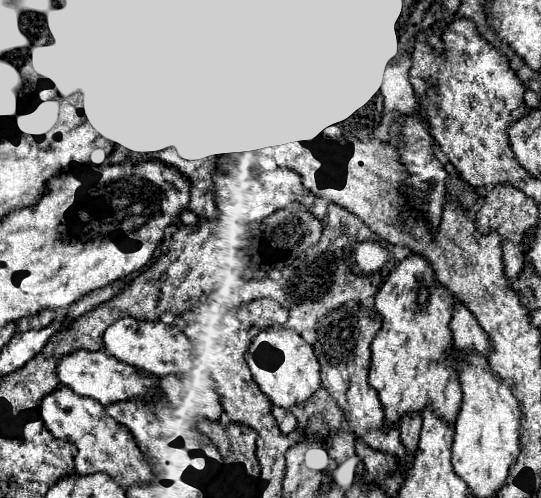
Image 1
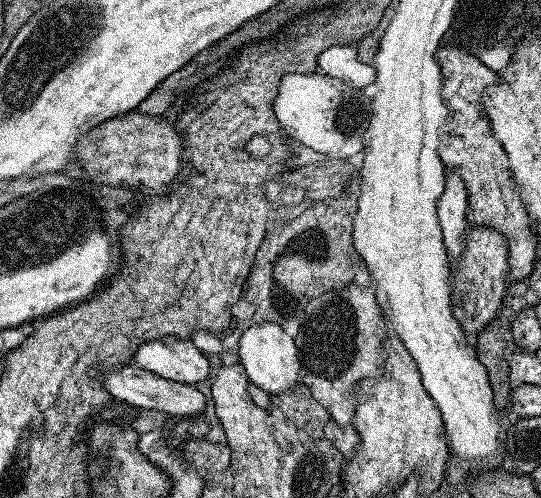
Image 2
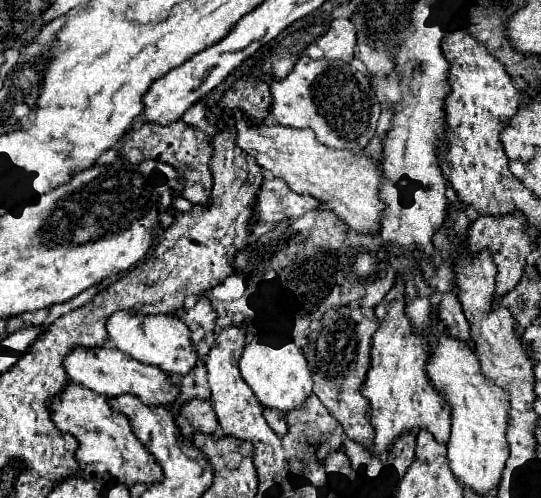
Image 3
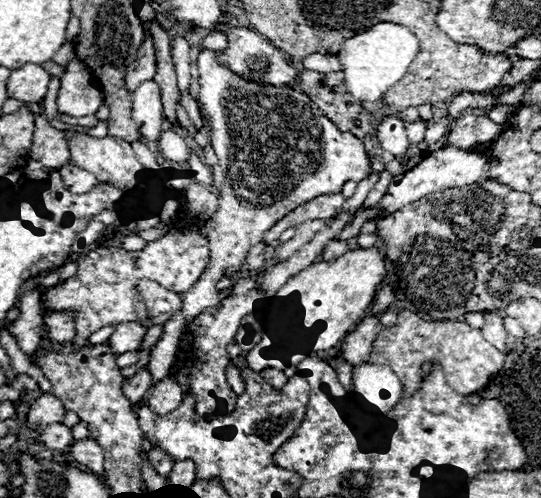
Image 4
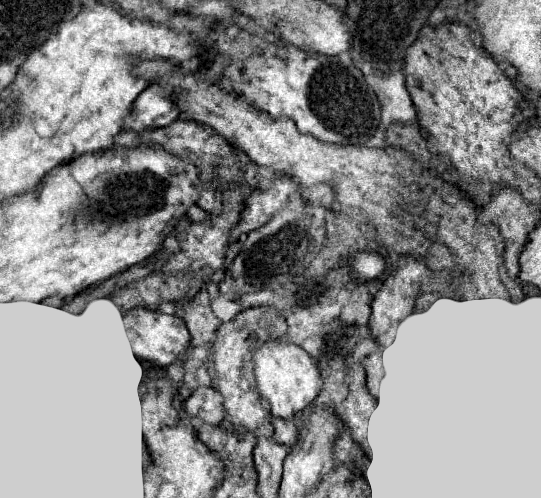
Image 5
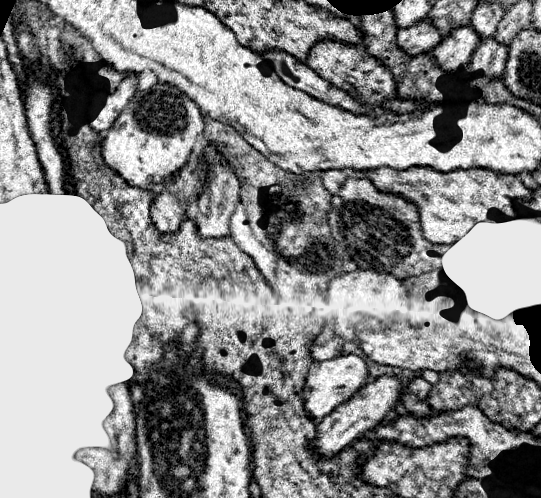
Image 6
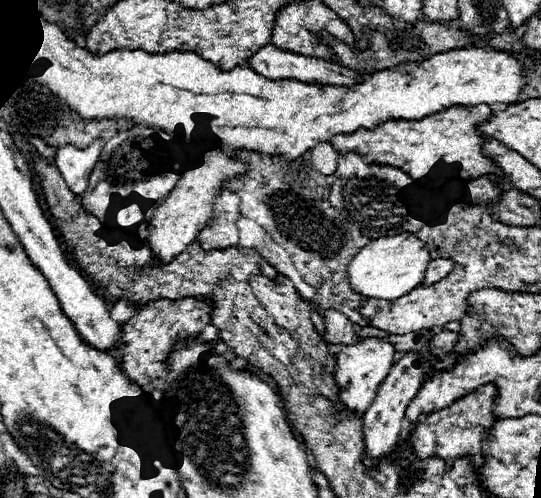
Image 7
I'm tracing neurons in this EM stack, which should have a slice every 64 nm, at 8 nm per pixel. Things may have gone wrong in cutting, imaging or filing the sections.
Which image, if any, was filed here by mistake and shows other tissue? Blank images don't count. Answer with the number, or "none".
4

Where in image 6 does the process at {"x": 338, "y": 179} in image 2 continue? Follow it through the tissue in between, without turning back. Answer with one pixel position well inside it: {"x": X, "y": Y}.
{"x": 223, "y": 190}

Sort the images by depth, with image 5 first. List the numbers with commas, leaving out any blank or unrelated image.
5, 1, 3, 7, 6, 2

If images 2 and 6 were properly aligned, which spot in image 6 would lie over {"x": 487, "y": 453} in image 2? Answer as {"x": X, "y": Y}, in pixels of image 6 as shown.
{"x": 527, "y": 134}

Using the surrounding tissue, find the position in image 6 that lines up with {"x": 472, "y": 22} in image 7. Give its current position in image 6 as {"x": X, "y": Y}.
{"x": 516, "y": 71}

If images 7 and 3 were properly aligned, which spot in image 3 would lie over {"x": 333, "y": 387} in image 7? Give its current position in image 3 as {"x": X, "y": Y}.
{"x": 142, "y": 319}

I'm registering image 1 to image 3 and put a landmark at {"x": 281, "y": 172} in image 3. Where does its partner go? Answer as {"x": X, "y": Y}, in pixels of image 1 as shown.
{"x": 283, "y": 164}

